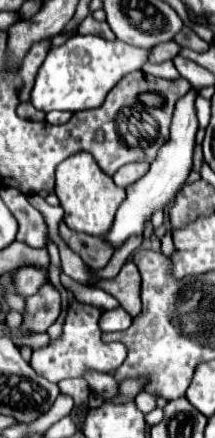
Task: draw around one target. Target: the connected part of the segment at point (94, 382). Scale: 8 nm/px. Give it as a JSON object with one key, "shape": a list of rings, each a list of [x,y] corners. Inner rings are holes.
{"shape":[[[88,371],[88,375],[82,375],[82,379],[88,381],[90,389],[102,397],[114,397],[118,393],[118,383],[112,381],[110,373],[98,373],[98,371]]]}

